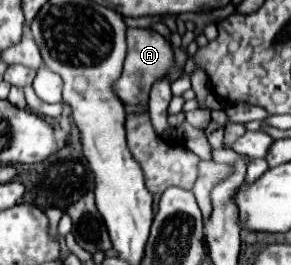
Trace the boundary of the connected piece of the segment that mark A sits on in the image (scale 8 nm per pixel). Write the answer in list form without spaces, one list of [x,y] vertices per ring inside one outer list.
[[[130,28],[128,30],[128,56],[124,62],[124,72],[122,72],[120,80],[114,84],[114,90],[122,98],[124,104],[148,106],[148,96],[150,96],[150,88],[154,82],[158,82],[160,78],[168,78],[170,82],[174,82],[182,76],[182,72],[172,72],[174,66],[176,66],[174,52],[162,34],[158,34],[156,30],[152,32],[152,30],[142,30],[142,28]]]

